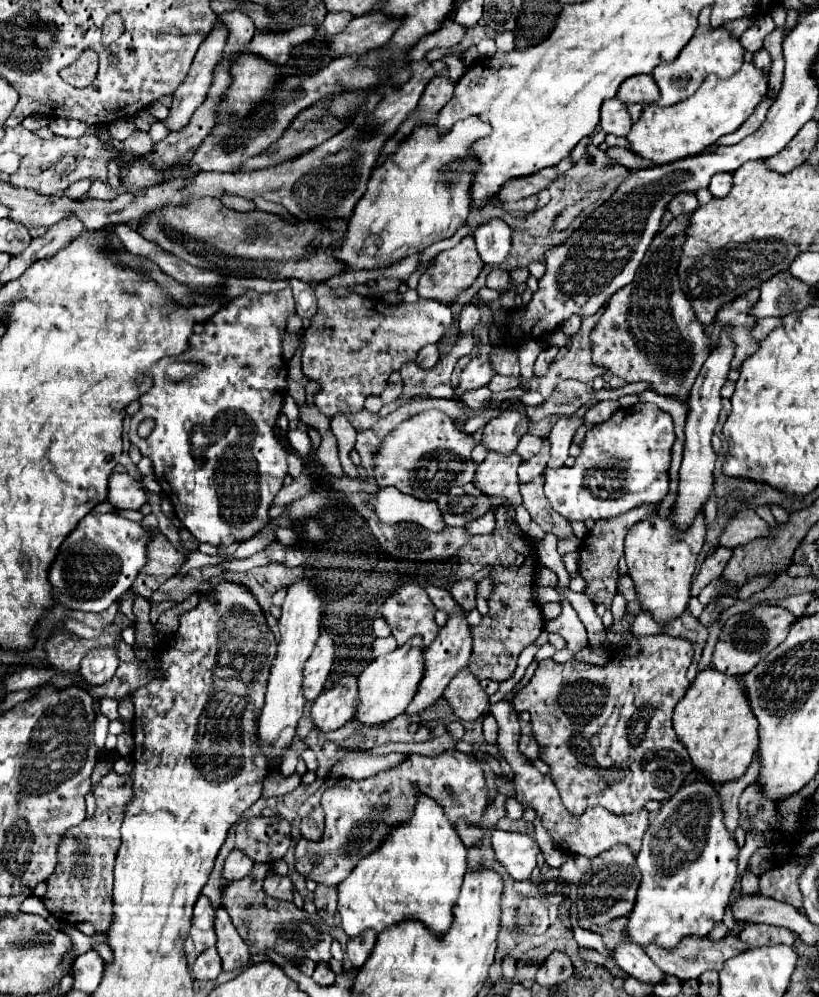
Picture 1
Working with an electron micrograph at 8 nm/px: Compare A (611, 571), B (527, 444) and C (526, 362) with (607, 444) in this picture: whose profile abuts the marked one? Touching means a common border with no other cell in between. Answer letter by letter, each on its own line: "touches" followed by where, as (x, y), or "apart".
A: touches (619, 515)
B: apart
C: apart

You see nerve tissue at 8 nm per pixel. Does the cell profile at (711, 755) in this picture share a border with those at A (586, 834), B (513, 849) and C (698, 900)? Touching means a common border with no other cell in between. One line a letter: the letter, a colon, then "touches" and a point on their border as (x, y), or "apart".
A: apart
B: apart
C: touches (707, 778)

